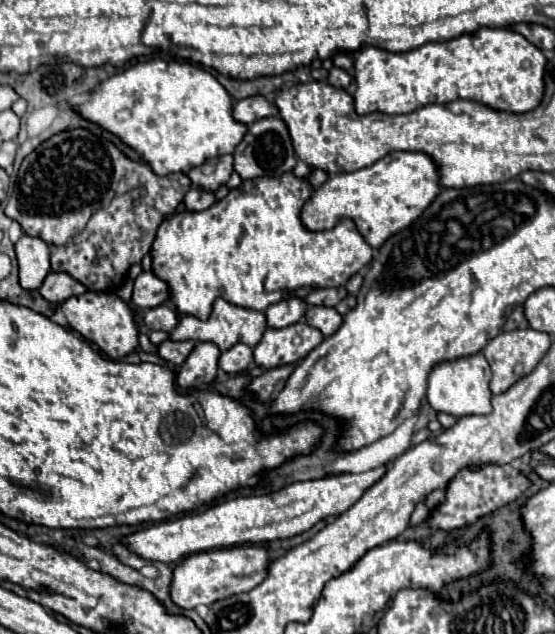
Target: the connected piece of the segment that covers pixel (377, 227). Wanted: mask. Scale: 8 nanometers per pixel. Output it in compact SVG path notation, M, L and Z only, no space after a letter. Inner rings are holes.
M391 152L367 168L331 176L303 206L301 220L309 230L329 230L341 218L351 218L365 242L379 248L391 234L415 222L439 190L439 168L431 156L423 152Z

